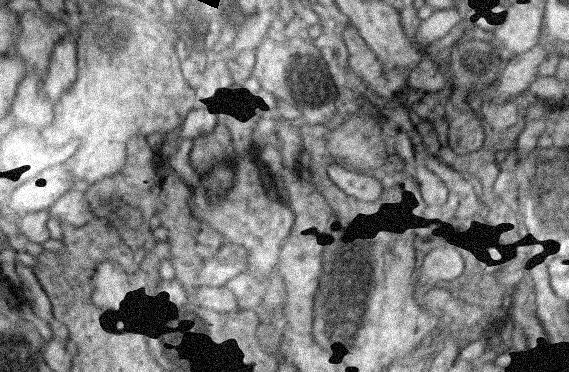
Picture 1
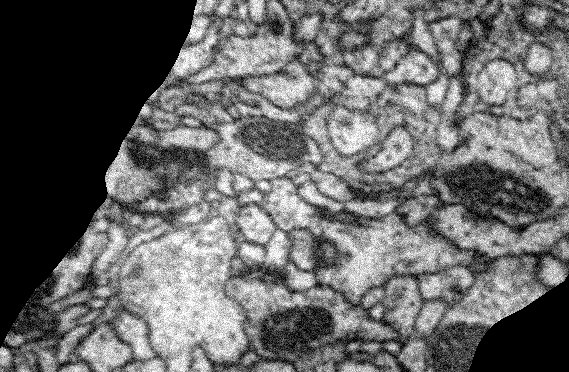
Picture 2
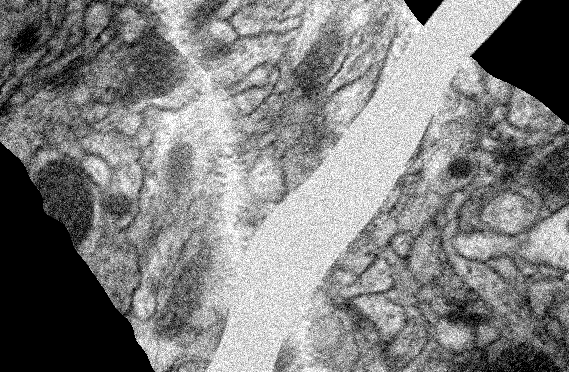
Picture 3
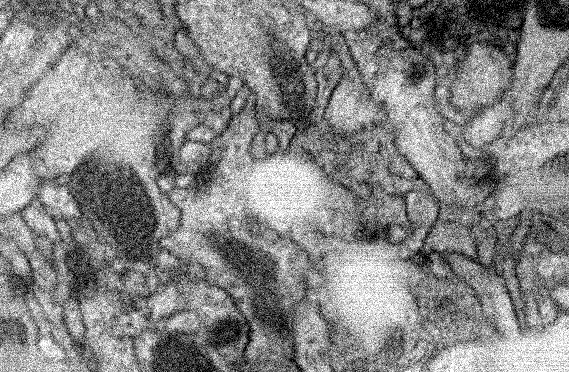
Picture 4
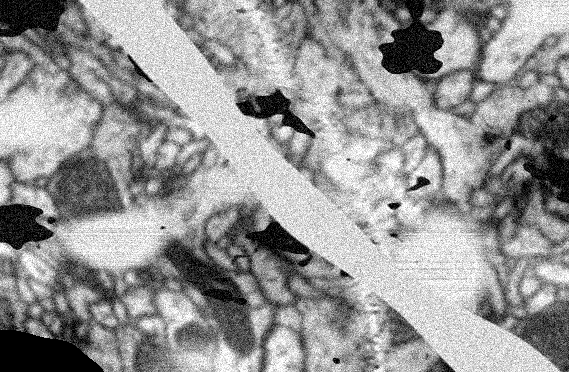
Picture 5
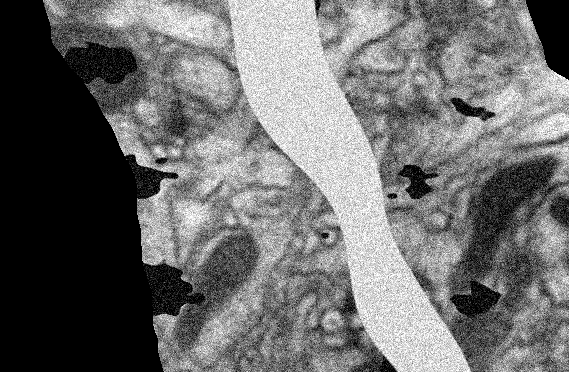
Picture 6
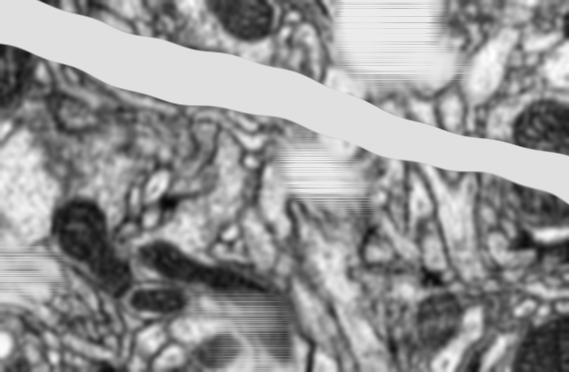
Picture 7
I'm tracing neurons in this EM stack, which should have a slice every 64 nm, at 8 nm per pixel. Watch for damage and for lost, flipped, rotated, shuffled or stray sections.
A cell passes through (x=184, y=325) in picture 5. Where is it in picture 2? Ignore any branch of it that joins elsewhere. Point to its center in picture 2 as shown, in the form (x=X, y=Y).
(x=451, y=283)

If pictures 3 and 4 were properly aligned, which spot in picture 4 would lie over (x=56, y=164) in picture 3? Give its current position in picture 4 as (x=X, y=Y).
(x=156, y=346)

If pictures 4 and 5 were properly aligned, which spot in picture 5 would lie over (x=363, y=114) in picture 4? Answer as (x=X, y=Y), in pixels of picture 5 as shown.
(x=335, y=71)

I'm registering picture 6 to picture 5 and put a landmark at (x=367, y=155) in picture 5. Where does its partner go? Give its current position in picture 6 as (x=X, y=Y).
(x=382, y=116)

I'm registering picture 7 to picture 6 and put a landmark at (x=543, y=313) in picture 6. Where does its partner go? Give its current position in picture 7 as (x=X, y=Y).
(x=129, y=322)

